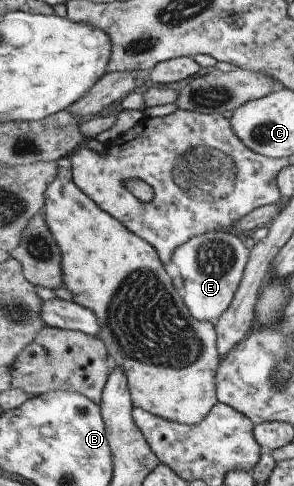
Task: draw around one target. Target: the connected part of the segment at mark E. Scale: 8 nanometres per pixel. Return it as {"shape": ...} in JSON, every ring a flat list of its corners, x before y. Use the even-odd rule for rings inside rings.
{"shape":[[209,232,199,237,191,237,189,241,173,249,171,267,168,270,181,278,182,301,193,319,215,325,221,313,231,305,249,257,250,249,245,247,244,243,244,236]]}

